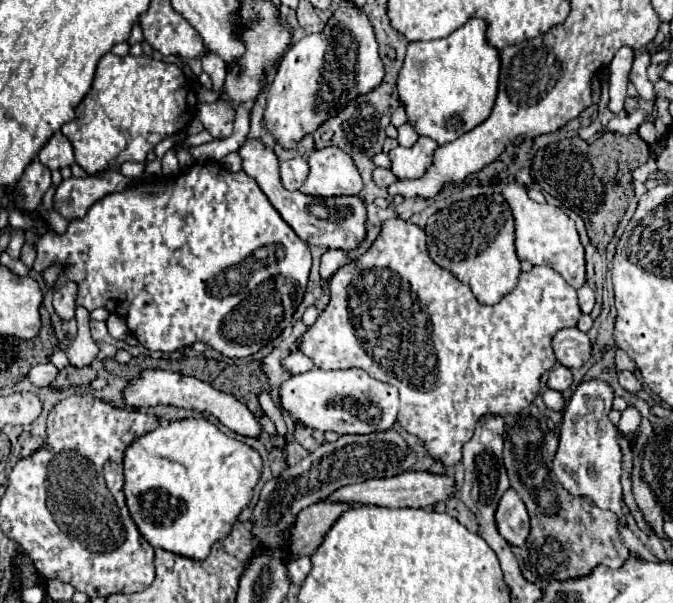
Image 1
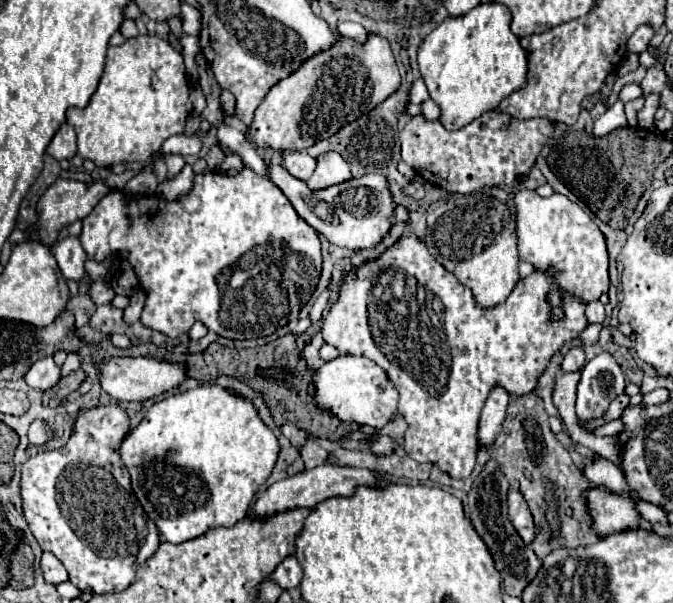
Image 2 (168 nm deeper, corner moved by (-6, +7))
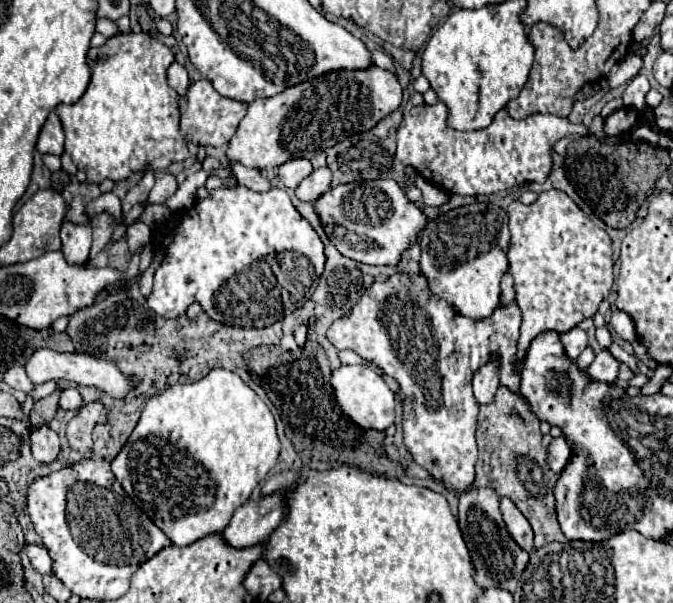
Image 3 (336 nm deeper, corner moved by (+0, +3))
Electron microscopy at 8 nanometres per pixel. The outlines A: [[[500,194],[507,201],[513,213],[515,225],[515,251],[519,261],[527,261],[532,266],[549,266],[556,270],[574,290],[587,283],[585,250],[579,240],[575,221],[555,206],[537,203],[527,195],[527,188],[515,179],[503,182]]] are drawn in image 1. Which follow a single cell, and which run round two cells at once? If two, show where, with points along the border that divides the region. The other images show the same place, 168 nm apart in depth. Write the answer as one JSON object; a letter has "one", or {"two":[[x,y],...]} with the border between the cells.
{"A":"one"}

